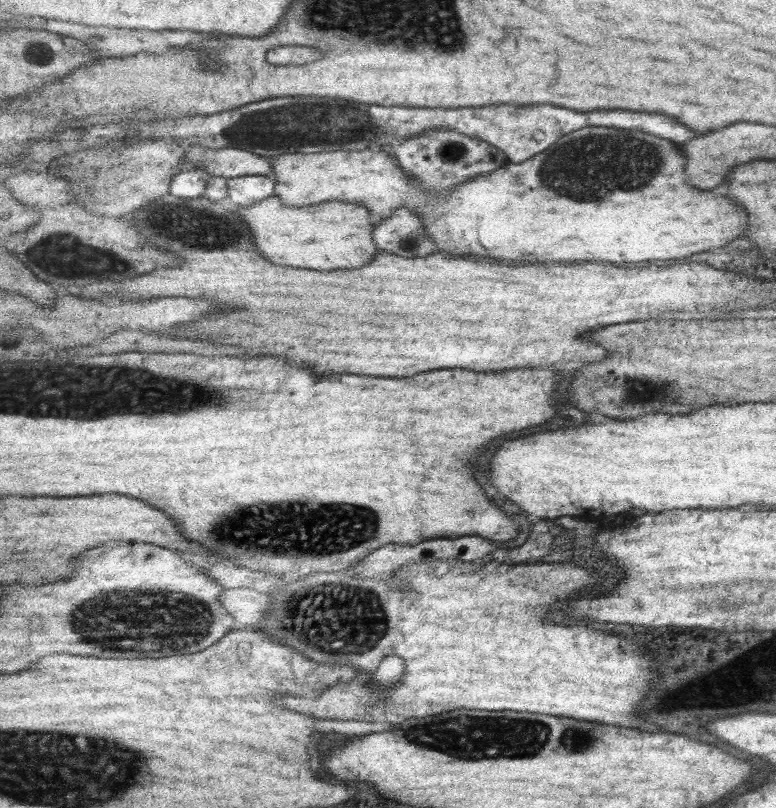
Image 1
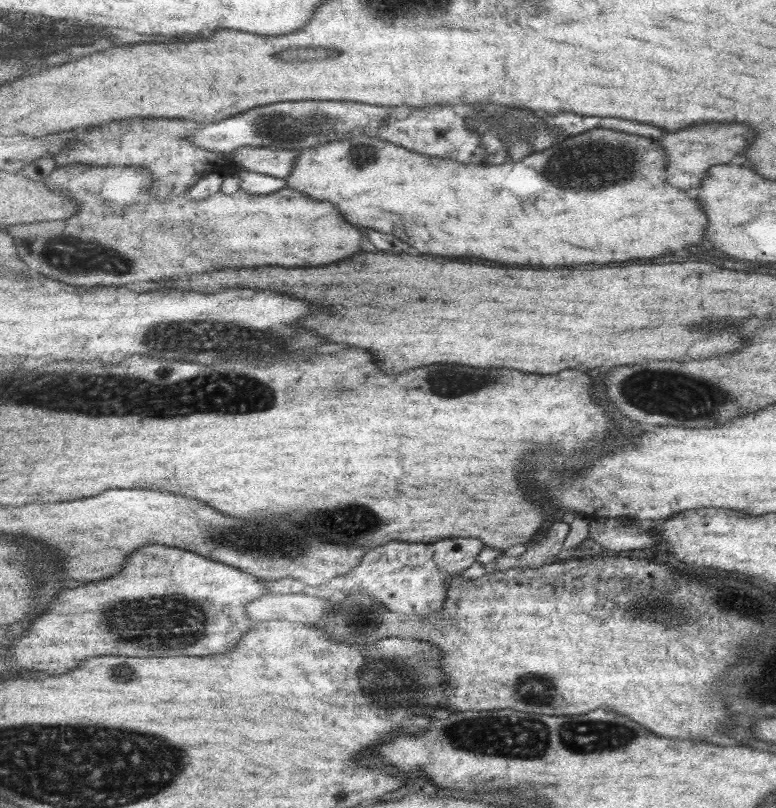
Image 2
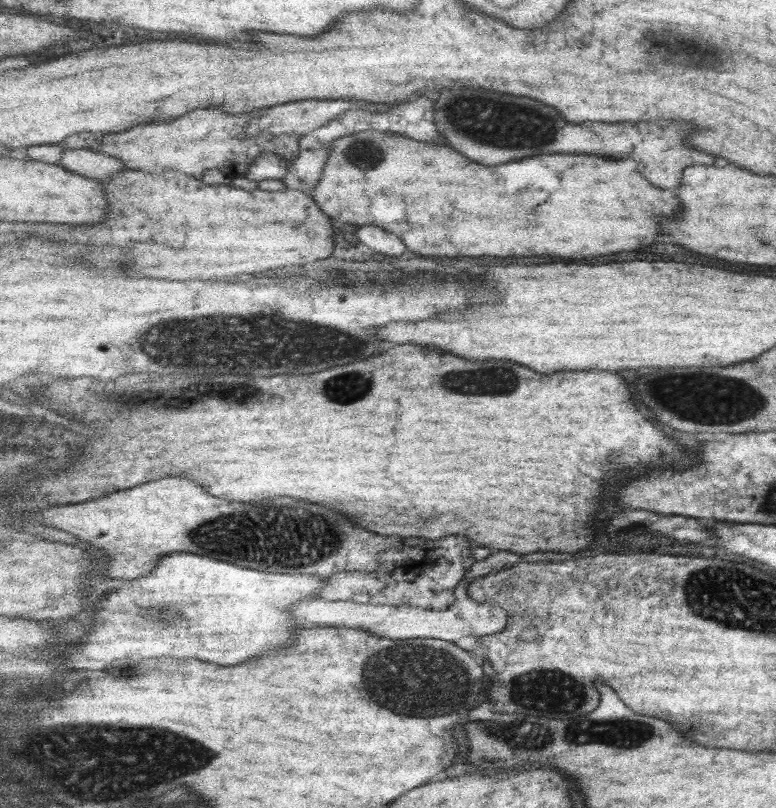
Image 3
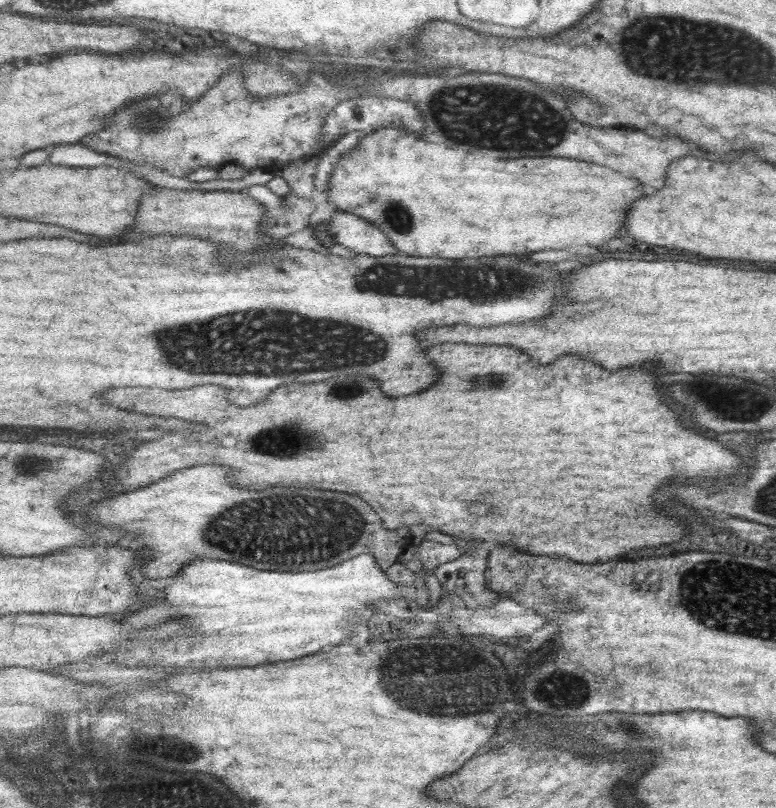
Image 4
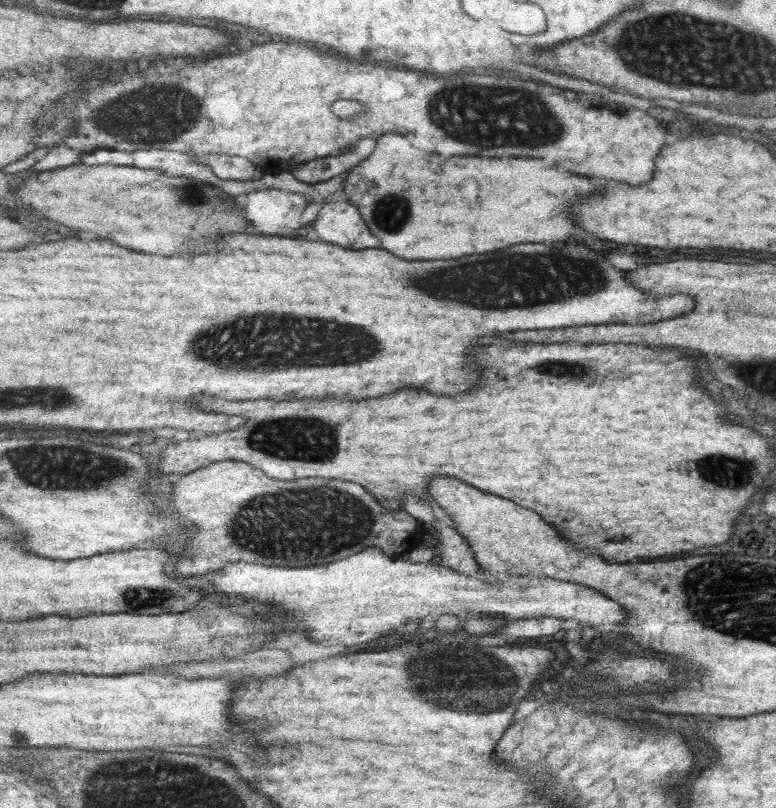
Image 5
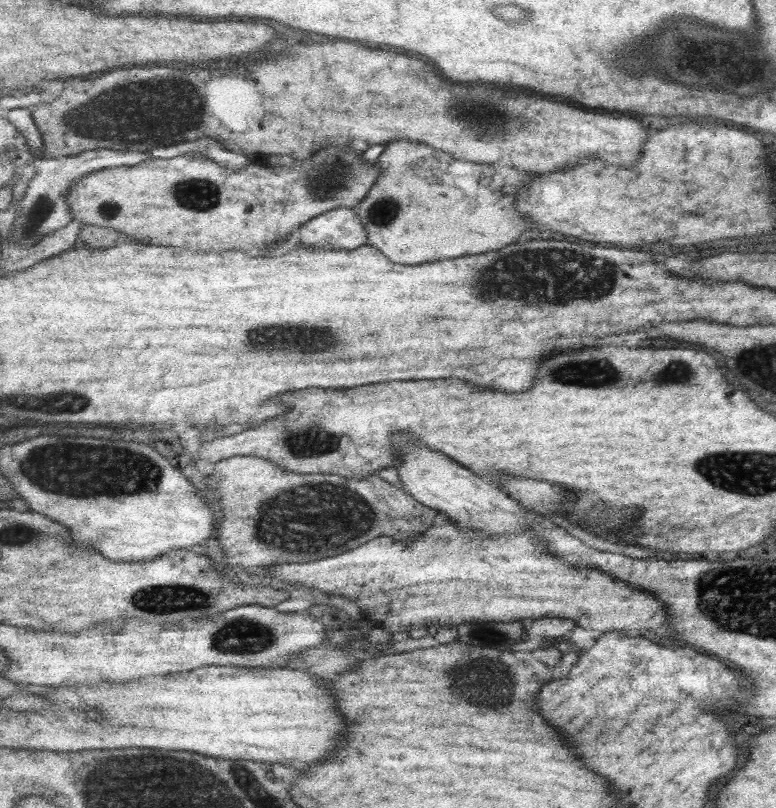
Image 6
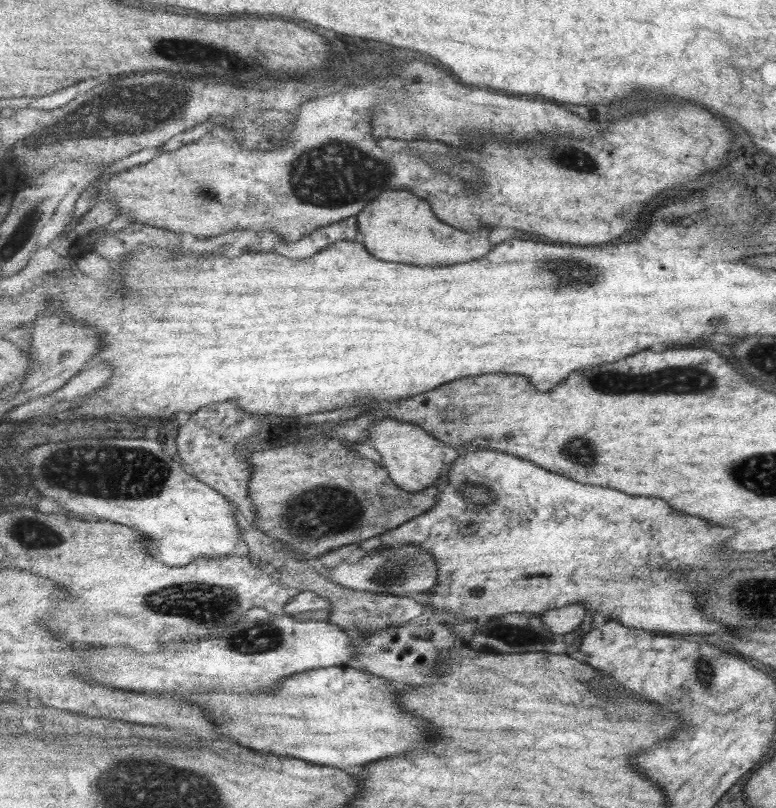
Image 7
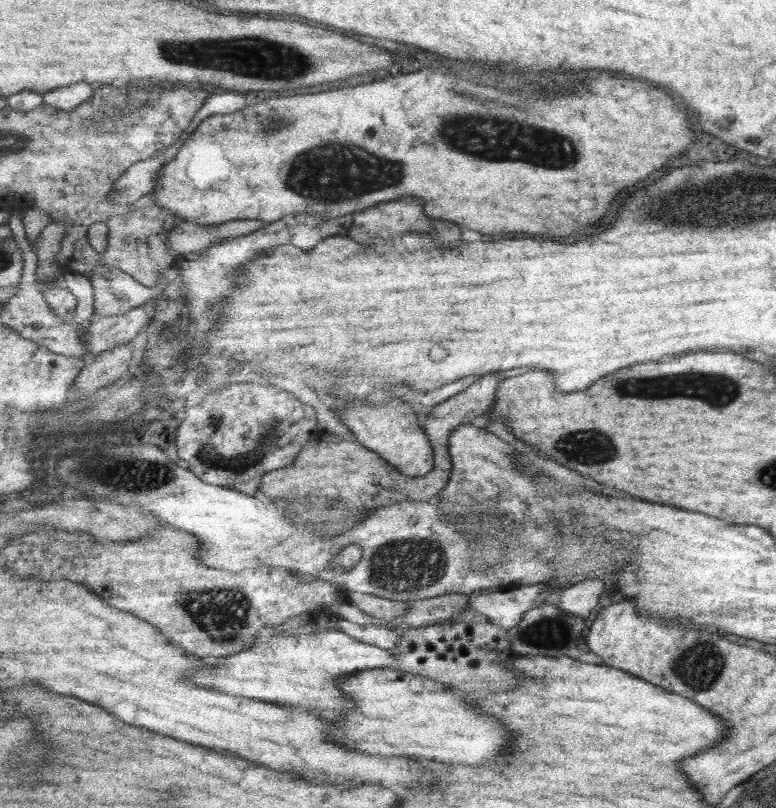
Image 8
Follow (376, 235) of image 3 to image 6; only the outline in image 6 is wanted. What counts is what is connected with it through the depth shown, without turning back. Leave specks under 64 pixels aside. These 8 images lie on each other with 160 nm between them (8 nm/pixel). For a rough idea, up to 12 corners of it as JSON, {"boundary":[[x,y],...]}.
{"boundary":[[349,207],[301,228],[296,247],[355,250],[369,242]]}

